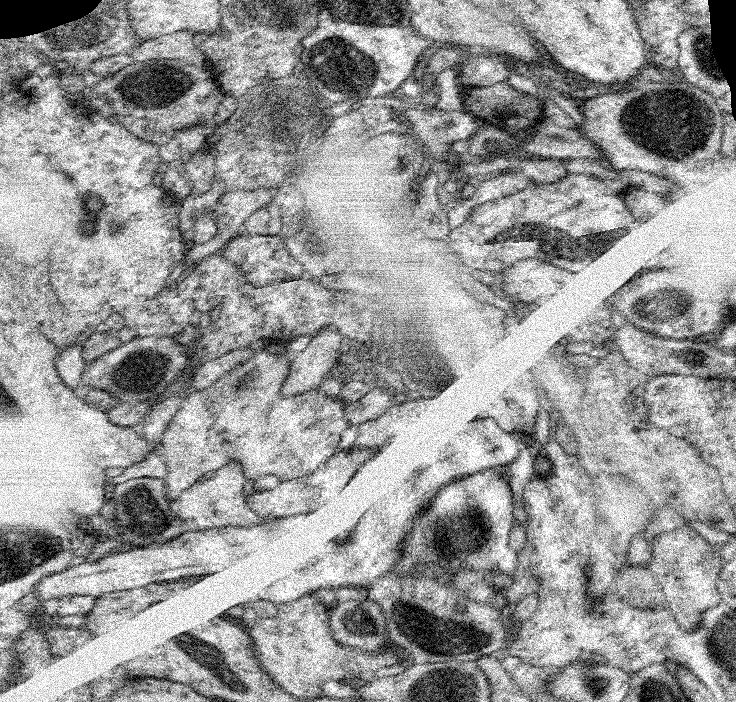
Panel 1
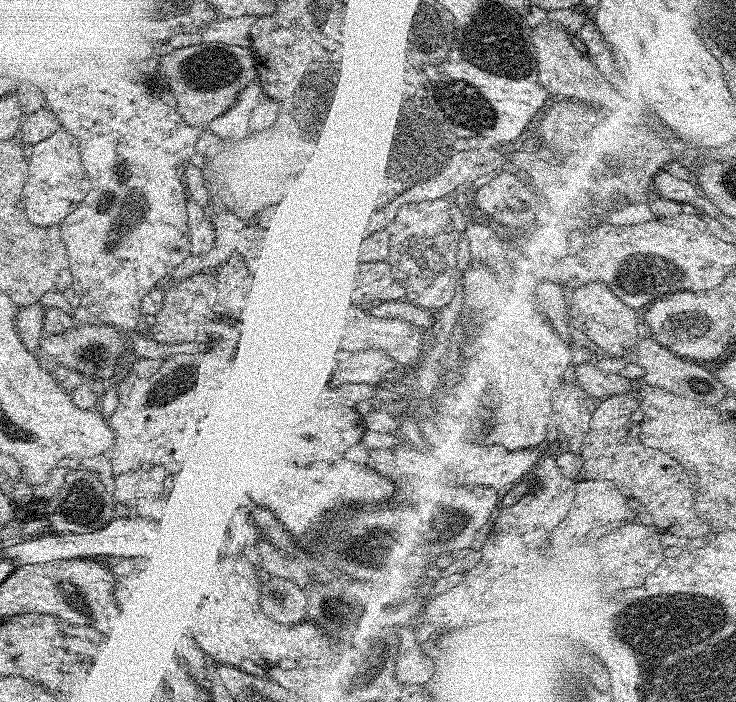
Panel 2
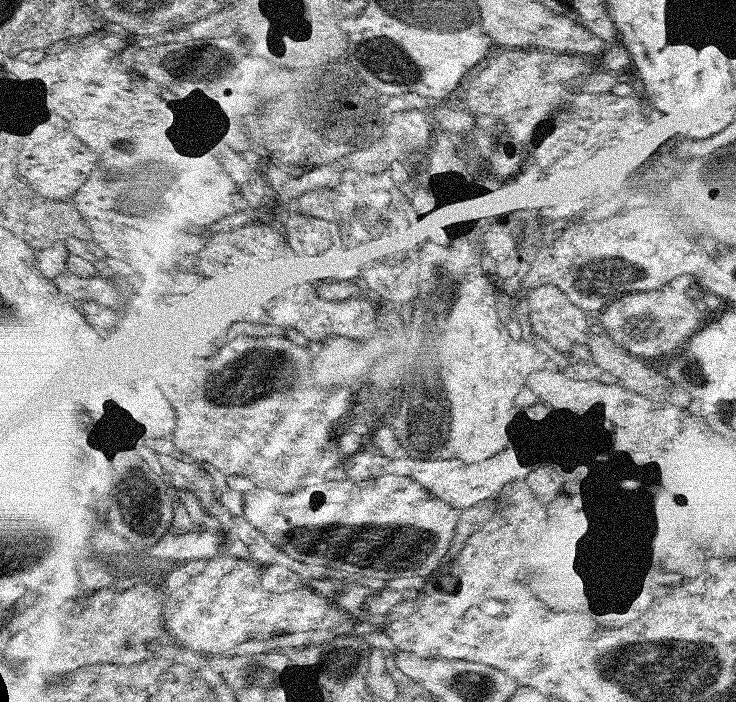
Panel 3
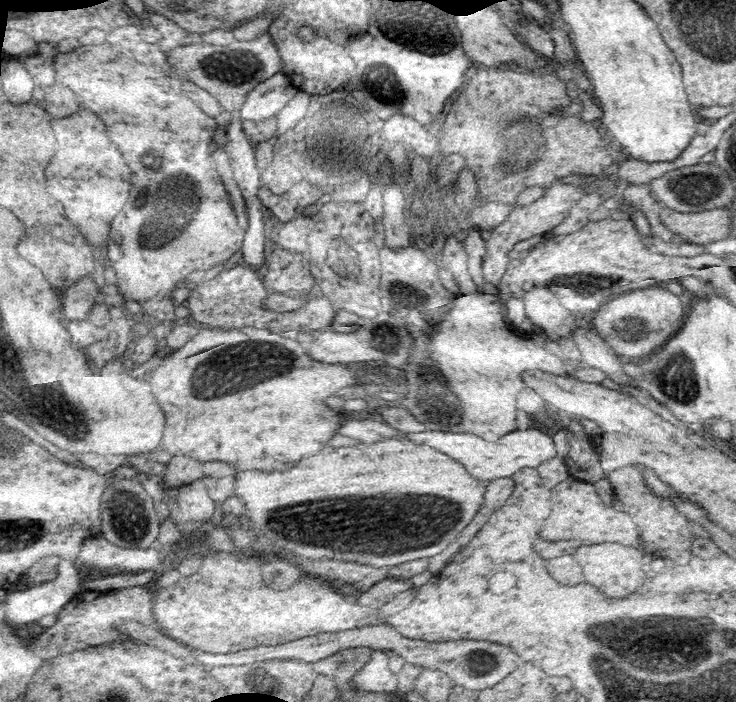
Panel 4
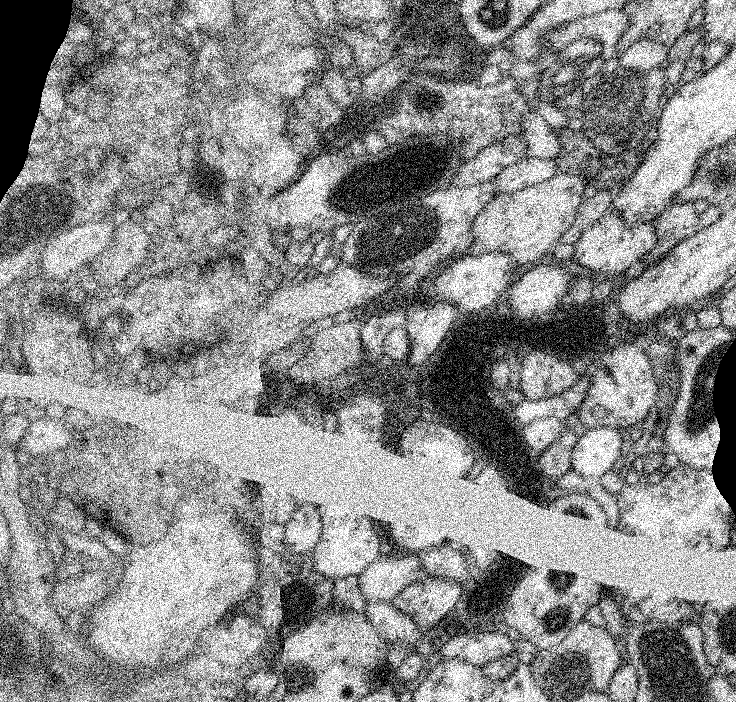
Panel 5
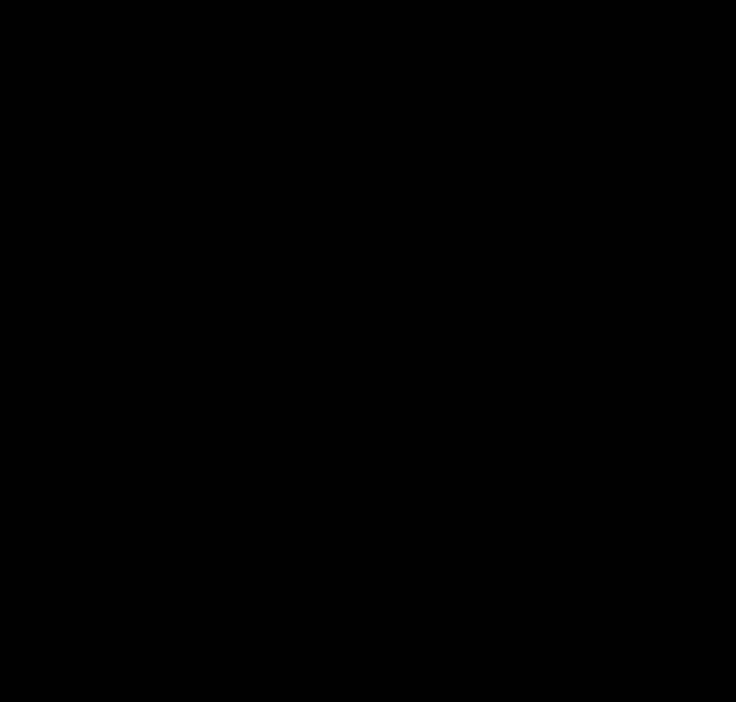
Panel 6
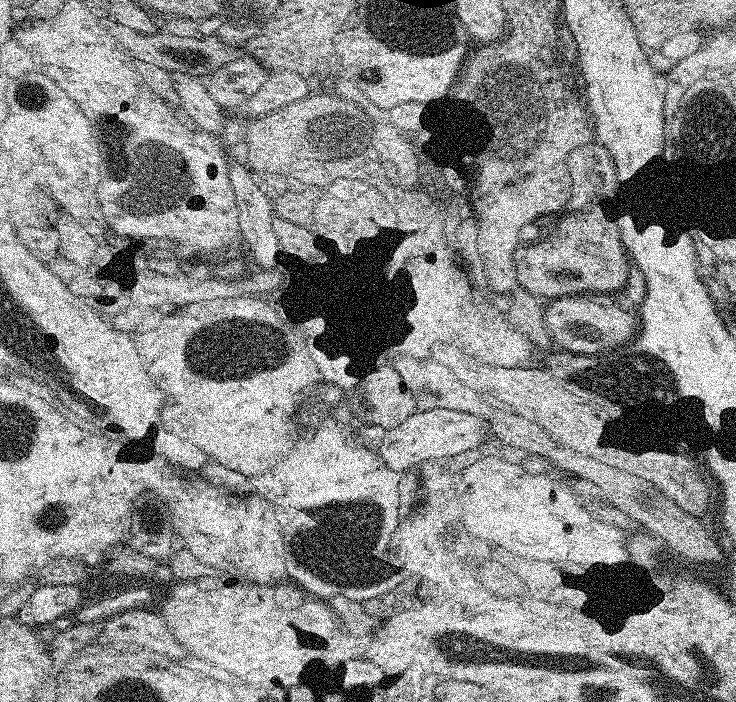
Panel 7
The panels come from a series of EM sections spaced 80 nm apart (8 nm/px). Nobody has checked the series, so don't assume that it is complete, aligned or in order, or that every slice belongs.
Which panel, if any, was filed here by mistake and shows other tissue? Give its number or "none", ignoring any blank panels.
5

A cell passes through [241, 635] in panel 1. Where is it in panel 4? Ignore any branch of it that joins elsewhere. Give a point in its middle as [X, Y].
[87, 622]

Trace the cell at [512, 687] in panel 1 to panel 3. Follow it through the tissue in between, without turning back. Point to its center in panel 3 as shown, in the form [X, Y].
[379, 683]

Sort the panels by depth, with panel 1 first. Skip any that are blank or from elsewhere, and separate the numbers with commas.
1, 2, 3, 4, 7

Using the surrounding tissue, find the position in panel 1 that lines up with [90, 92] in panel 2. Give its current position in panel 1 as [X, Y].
[27, 129]

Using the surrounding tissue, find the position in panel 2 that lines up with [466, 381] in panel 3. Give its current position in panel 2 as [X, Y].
[508, 364]

